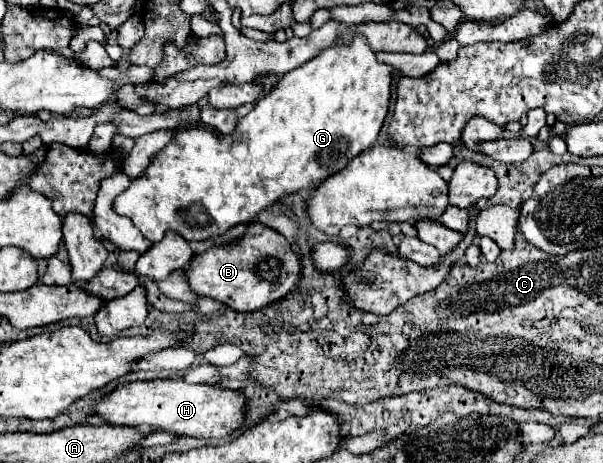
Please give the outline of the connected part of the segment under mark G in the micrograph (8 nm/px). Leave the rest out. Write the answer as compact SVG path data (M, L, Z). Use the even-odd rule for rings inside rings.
M355 32L351 44L339 40L337 46L319 52L307 64L281 76L275 90L265 94L255 108L239 120L233 134L219 140L213 130L203 126L179 130L175 138L151 158L145 172L115 198L113 210L119 216L131 218L149 242L161 242L167 230L181 234L189 242L209 240L223 236L237 224L249 224L257 212L285 198L285 194L317 186L343 170L351 158L371 148L389 110L393 72L393 66L381 64L375 58L367 38Z

